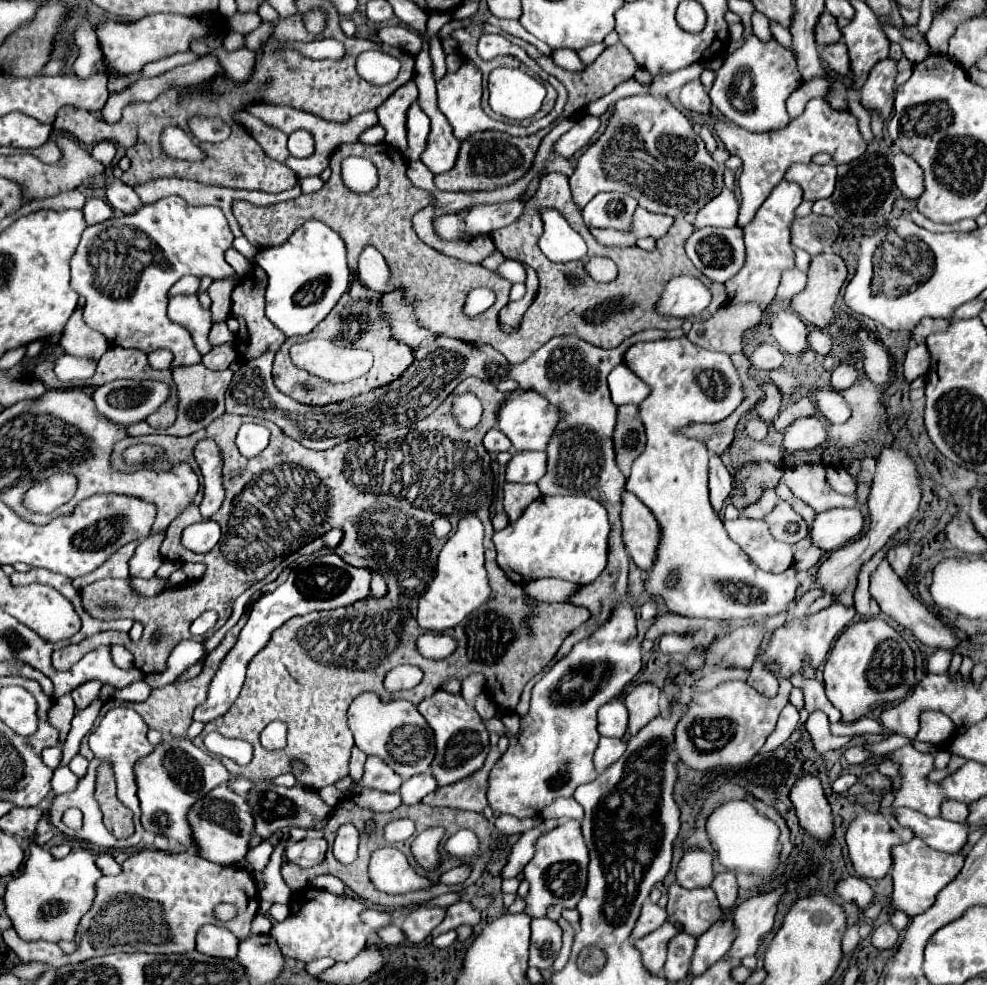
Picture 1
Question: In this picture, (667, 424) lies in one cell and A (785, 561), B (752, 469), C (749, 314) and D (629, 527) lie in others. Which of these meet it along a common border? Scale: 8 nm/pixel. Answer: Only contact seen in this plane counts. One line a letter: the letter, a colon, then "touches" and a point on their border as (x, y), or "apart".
A: touches (747, 554)
B: apart
C: touches (705, 348)
D: touches (654, 519)

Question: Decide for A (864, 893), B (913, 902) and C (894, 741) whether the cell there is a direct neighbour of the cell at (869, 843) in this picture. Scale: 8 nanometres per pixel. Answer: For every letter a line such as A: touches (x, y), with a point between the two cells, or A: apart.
A: touches (860, 877)
B: touches (892, 852)
C: apart

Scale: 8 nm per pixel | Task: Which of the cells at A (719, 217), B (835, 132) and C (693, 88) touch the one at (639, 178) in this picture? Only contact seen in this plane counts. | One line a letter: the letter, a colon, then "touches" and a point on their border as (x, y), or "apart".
A: touches (711, 200)
B: touches (692, 124)
C: touches (682, 108)

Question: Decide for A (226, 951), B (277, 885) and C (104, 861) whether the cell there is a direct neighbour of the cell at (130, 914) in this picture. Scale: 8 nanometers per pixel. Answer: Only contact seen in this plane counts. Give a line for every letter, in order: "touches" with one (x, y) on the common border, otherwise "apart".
A: touches (219, 926)
B: touches (254, 878)
C: touches (114, 874)

